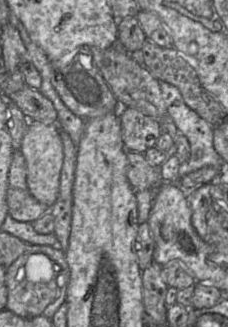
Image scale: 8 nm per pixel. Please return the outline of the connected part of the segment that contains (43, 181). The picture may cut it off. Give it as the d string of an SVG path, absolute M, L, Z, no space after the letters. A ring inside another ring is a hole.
M30 122L20 147L26 162L26 181L29 192L48 208L54 205L59 194L60 172L63 166L63 143L59 131L57 124Z

